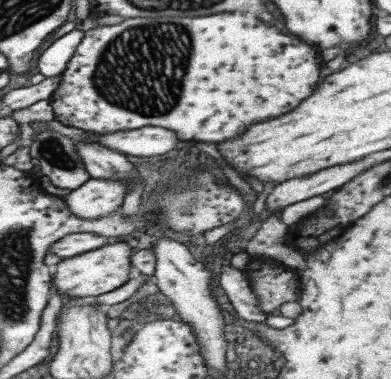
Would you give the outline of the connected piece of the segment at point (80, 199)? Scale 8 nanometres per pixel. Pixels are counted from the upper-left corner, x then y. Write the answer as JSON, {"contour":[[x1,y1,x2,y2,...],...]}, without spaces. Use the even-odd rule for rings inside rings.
{"contour":[[87,180,81,188,63,196,65,206,79,220,99,220,111,212,117,212,123,206,127,186,121,182,103,182,103,180]]}

